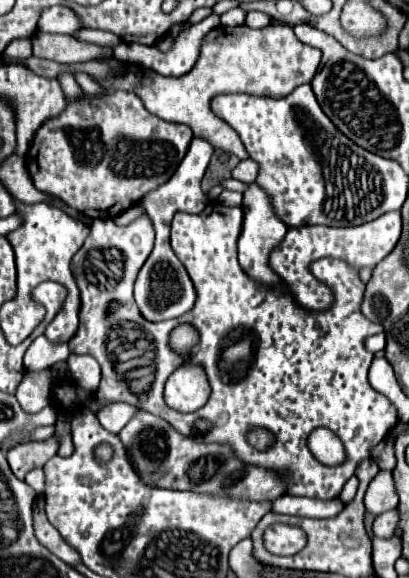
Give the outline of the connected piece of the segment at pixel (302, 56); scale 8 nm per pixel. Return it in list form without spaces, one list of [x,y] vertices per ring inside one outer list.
[[[271,23],[263,29],[239,27],[215,27],[201,41],[201,53],[195,67],[183,77],[161,77],[135,63],[125,63],[123,73],[107,79],[95,79],[105,91],[133,91],[153,115],[165,121],[183,123],[193,129],[195,137],[205,137],[225,153],[233,153],[239,159],[247,159],[247,151],[239,135],[229,135],[229,127],[211,109],[211,99],[221,93],[247,93],[261,97],[287,97],[295,87],[309,83],[319,67],[321,51],[301,43],[293,27],[283,23]]]

